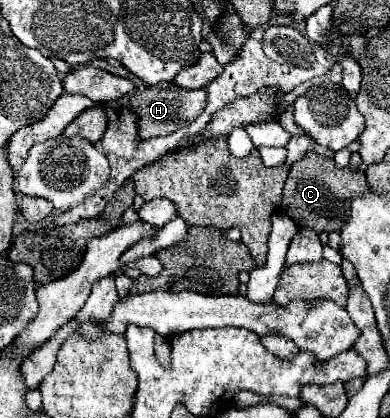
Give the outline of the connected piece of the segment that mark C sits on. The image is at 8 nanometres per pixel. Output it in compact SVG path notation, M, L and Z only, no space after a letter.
M308 152L302 160L290 166L284 194L282 194L282 208L288 218L296 222L298 228L312 228L320 232L338 232L344 222L348 220L350 202L354 196L368 190L368 182L364 172L352 168L338 168L334 158L318 156L316 152Z

